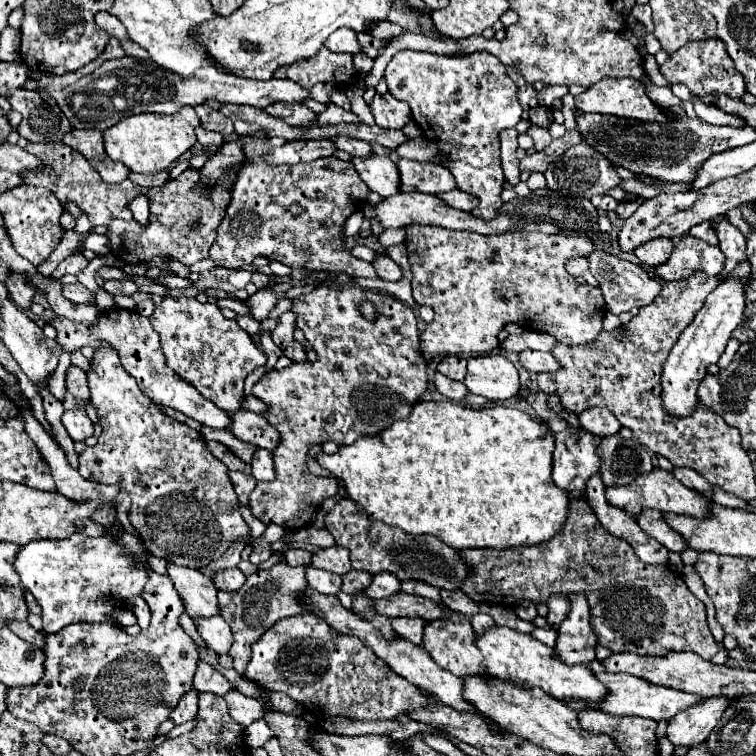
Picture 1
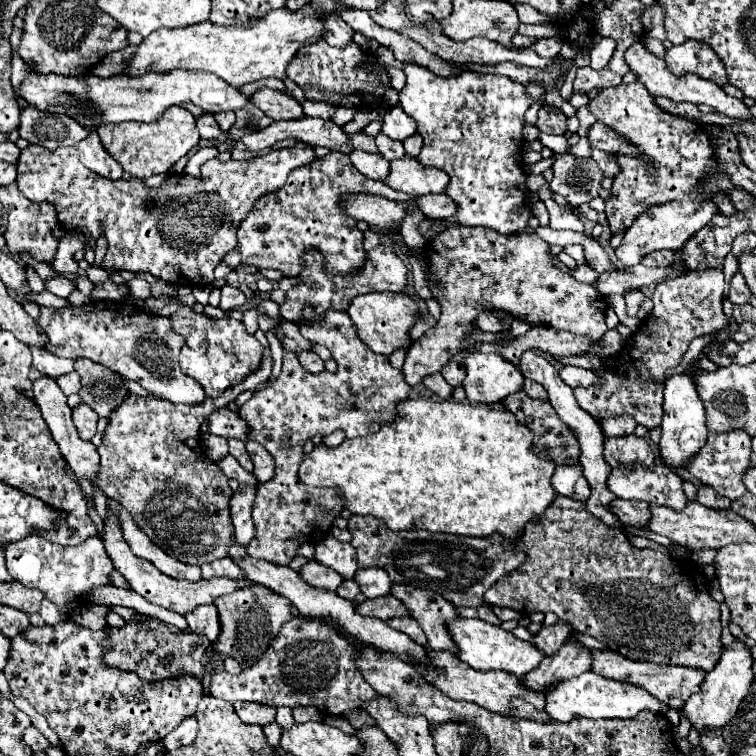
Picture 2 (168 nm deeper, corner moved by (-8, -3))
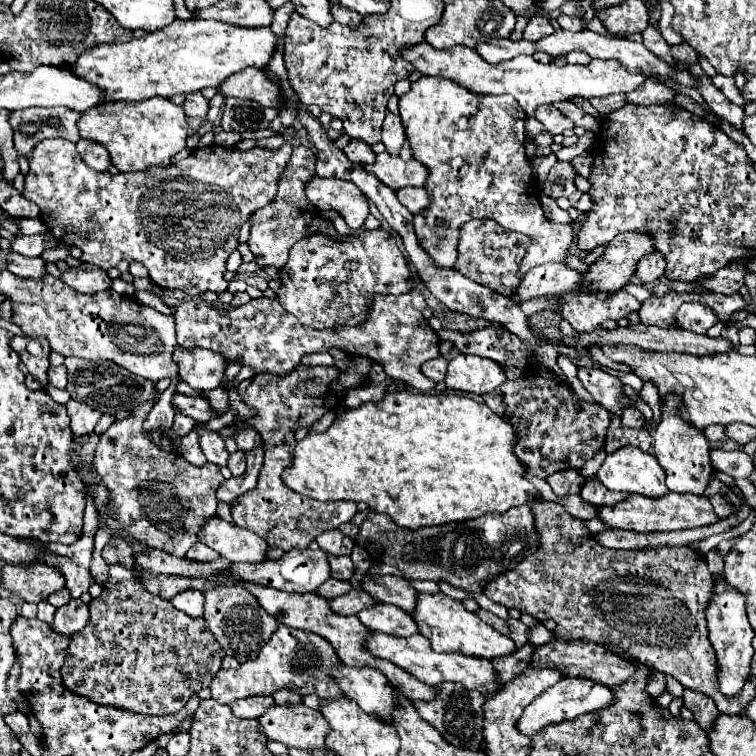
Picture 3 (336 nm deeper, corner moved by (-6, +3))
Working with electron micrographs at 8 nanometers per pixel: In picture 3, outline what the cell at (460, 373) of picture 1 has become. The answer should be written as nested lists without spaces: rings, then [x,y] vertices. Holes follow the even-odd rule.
[[[438,356],[438,358],[428,360],[428,362],[422,364],[422,372],[434,382],[444,382],[446,370],[448,370],[448,360],[444,356]]]

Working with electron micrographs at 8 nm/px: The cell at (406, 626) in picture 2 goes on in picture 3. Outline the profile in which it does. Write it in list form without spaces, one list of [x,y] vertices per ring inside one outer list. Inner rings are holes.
[[[378,604],[372,606],[370,610],[358,612],[358,618],[364,626],[370,626],[370,630],[378,630],[384,634],[392,634],[392,636],[418,634],[416,620],[410,614],[402,612],[398,606]]]

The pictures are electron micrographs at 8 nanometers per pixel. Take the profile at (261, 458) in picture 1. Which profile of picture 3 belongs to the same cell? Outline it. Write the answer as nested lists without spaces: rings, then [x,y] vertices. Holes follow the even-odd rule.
[[[244,430],[242,434],[236,434],[236,436],[234,436],[234,440],[236,440],[238,448],[240,448],[240,450],[244,450],[244,452],[248,452],[248,450],[254,450],[254,448],[262,446],[262,438],[260,438],[260,434],[258,434],[258,432],[254,432],[254,430]]]

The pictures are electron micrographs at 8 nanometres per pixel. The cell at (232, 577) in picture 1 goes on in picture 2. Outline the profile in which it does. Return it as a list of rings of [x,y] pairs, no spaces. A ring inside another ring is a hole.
[[[228,556],[224,560],[214,560],[212,564],[204,564],[200,568],[202,568],[204,578],[214,578],[214,576],[226,576],[226,578],[236,578],[236,580],[244,578],[244,572]]]

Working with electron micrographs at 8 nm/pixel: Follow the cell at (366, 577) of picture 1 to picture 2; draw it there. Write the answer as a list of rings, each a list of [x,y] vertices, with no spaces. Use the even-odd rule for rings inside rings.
[[[344,580],[342,586],[336,590],[338,596],[344,596],[346,600],[354,600],[354,596],[360,592],[358,584],[354,584],[354,580]]]

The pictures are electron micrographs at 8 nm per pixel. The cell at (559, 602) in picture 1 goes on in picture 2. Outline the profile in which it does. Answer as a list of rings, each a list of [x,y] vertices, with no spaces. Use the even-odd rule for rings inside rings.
[[[558,622],[556,626],[542,626],[542,630],[532,638],[532,644],[536,644],[536,648],[540,648],[540,652],[544,652],[544,656],[552,656],[560,650],[560,646],[564,644],[564,638],[568,636],[572,628],[568,624]]]

